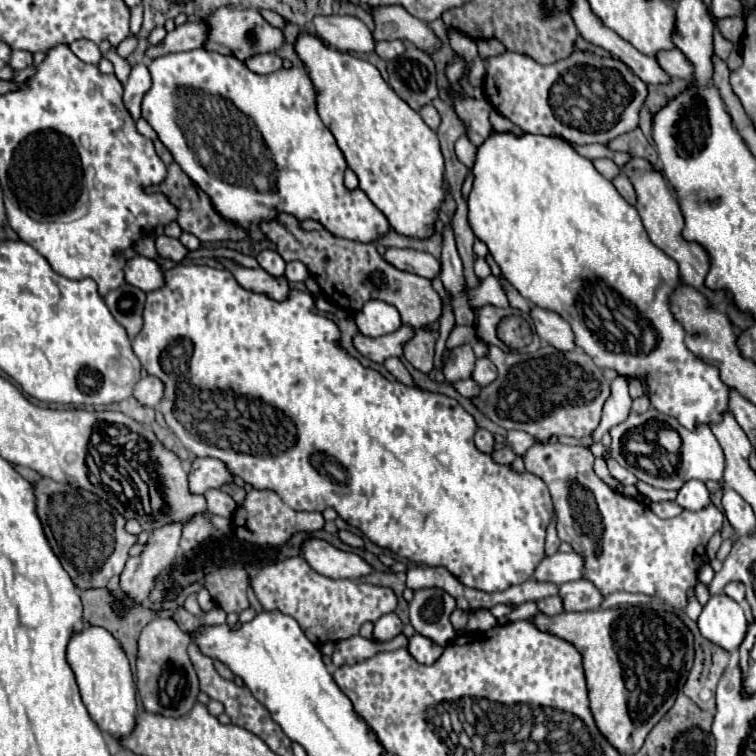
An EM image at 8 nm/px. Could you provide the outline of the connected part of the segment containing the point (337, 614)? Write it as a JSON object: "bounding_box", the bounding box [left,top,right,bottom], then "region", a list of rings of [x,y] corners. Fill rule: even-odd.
{"bounding_box":[250,558,396,646],"region":[[[286,558],[262,566],[250,578],[250,586],[264,610],[268,610],[268,612],[278,610],[282,614],[292,616],[314,646],[322,646],[326,642],[338,642],[342,638],[356,636],[364,622],[376,622],[382,614],[388,614],[396,608],[396,596],[390,588],[372,586],[372,584],[364,584],[358,580],[332,580],[332,578],[320,576],[318,572],[314,572],[310,568],[310,564],[304,558]]]}

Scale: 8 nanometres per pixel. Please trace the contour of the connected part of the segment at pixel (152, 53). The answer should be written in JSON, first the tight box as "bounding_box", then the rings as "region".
{"bounding_box":[146,20,210,58],"region":[[[190,20],[182,26],[176,26],[174,32],[168,32],[164,42],[160,46],[148,48],[146,54],[150,58],[156,58],[156,56],[162,56],[162,54],[168,54],[168,52],[202,48],[204,42],[206,42],[208,32],[210,32],[210,26],[206,24],[206,20]]]}

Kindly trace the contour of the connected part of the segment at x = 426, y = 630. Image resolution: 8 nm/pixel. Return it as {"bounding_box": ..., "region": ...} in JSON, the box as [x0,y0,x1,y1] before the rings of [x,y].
{"bounding_box":[410,588,456,646],"region":[[[442,588],[416,590],[410,602],[410,624],[418,634],[446,646],[456,636],[450,624],[450,614],[454,608],[456,600],[448,592],[442,592]]]}

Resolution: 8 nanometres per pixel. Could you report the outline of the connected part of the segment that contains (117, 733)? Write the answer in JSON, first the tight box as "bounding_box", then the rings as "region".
{"bounding_box":[66,626,136,742],"region":[[[86,626],[84,632],[72,636],[66,656],[76,674],[76,684],[92,722],[114,742],[130,736],[136,726],[136,688],[130,664],[118,640],[100,626]]]}

